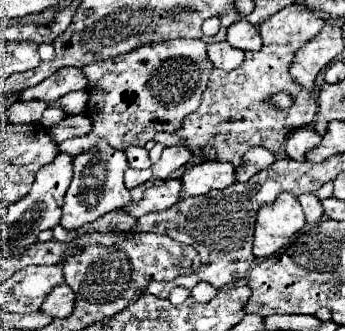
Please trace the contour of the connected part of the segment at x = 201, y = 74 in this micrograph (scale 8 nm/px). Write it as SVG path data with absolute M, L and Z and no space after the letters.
M167 40L167 42L155 42L145 44L143 48L137 48L135 52L129 52L127 56L115 56L115 60L99 60L99 64L89 64L83 68L83 74L87 76L87 116L91 116L93 128L89 134L73 140L65 140L59 144L59 150L77 156L91 148L95 148L95 142L105 140L111 148L127 150L129 146L145 146L147 140L153 140L161 132L175 134L185 116L195 112L201 104L201 96L207 88L209 74L213 70L213 64L207 58L207 44L203 40Z

